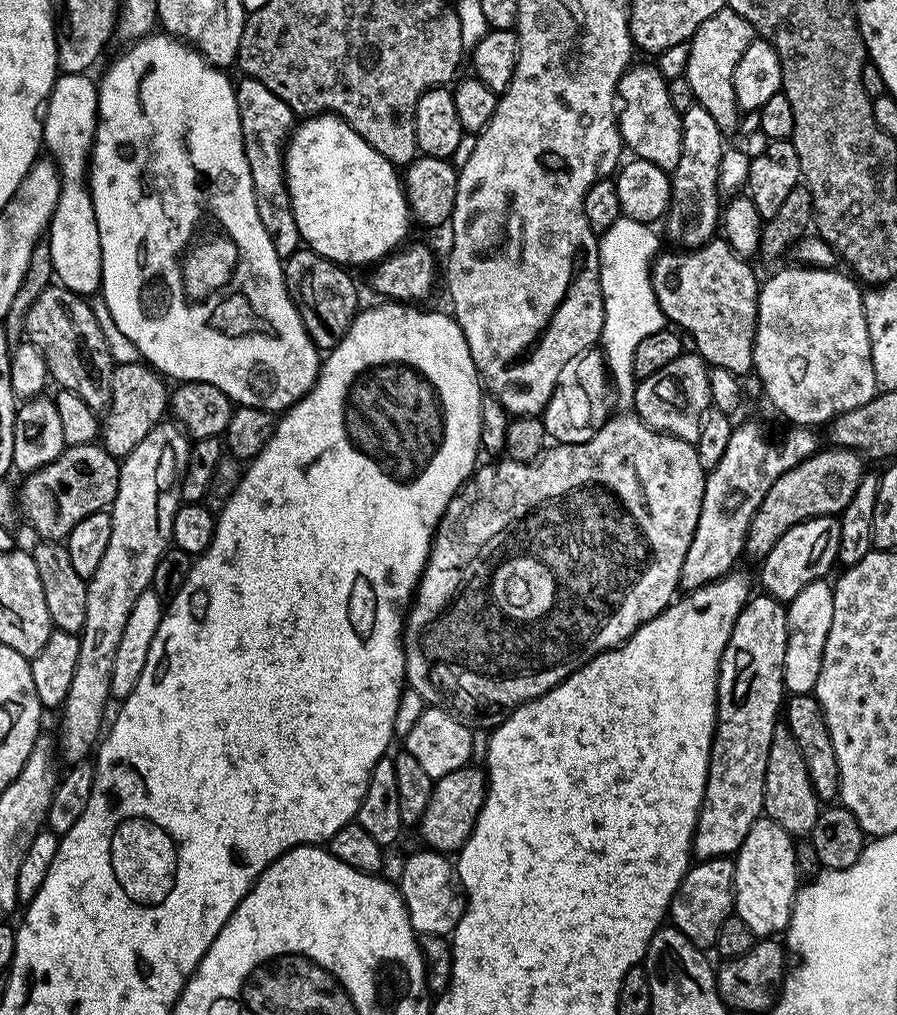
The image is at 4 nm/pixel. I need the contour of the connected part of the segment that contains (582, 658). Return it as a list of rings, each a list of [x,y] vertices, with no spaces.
[[[635,414],[613,415],[594,438],[585,444],[557,443],[531,464],[507,458],[501,460],[501,464],[481,463],[472,478],[464,483],[464,487],[449,502],[432,538],[432,553],[428,555],[428,564],[424,567],[414,599],[407,609],[402,637],[407,687],[411,691],[413,688],[422,699],[428,700],[424,702],[435,701],[432,699],[441,692],[449,700],[447,703],[454,709],[455,715],[472,726],[484,723],[495,725],[499,708],[511,710],[527,700],[546,694],[546,690],[561,684],[566,677],[577,672],[598,654],[619,648],[623,640],[638,630],[638,626],[657,616],[672,603],[680,588],[680,571],[686,550],[690,550],[690,542],[698,526],[706,475],[695,444],[687,444],[676,436],[647,428]]]

